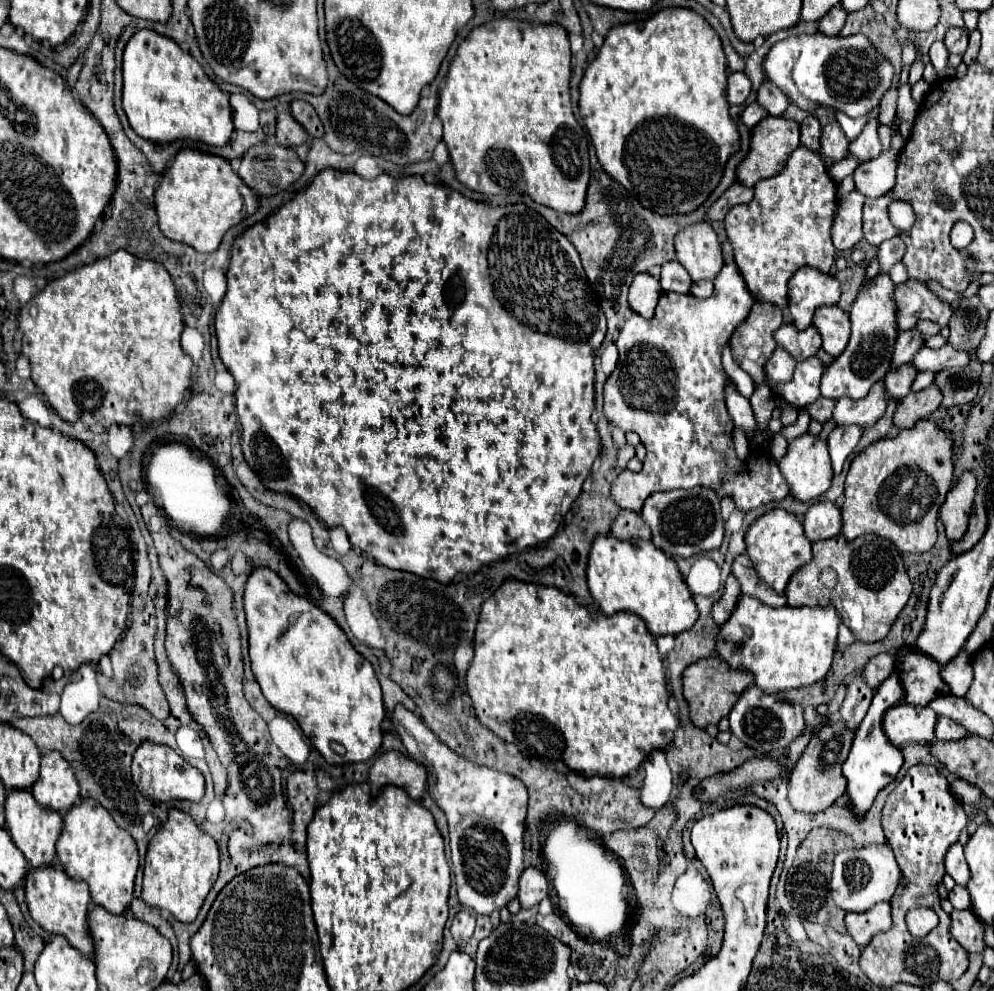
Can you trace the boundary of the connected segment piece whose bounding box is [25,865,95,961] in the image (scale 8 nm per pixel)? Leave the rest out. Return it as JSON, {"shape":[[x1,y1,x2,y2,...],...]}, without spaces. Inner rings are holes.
{"shape":[[53,865,49,869,31,869,25,877,25,897,29,905,31,917,49,933,65,935,69,945,73,945,77,951,81,951,87,959,93,961,93,947,95,941,89,935,89,887,83,881,73,881,71,877,65,877,65,871,61,865]]}

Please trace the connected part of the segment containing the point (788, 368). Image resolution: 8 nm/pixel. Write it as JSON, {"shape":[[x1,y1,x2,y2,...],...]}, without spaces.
{"shape":[[777,347,777,349,771,353,769,361,765,363,765,375,767,375,773,383,791,381,793,369,795,369,793,357,791,357,785,349,781,349,781,347]]}

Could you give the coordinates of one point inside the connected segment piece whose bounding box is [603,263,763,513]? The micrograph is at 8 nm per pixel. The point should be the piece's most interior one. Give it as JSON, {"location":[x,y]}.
{"location":[669,386]}

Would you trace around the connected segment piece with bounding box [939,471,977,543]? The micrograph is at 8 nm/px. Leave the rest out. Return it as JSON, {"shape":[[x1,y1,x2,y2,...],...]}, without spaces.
{"shape":[[967,471,949,491,945,503,939,509,939,517,945,525,945,533,951,543,961,541,967,531,969,513,975,499,975,485,977,485,977,477]]}

